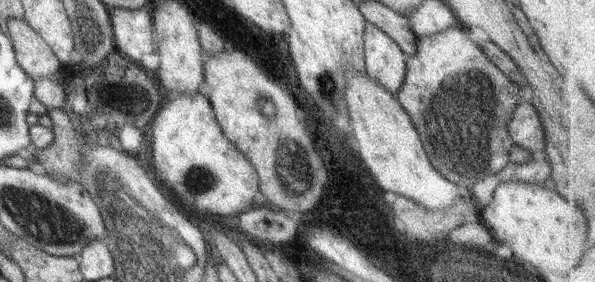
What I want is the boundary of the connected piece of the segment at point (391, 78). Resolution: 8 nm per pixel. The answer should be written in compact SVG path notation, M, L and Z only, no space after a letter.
M367 22L364 28L366 75L396 94L403 85L408 55L379 27Z

